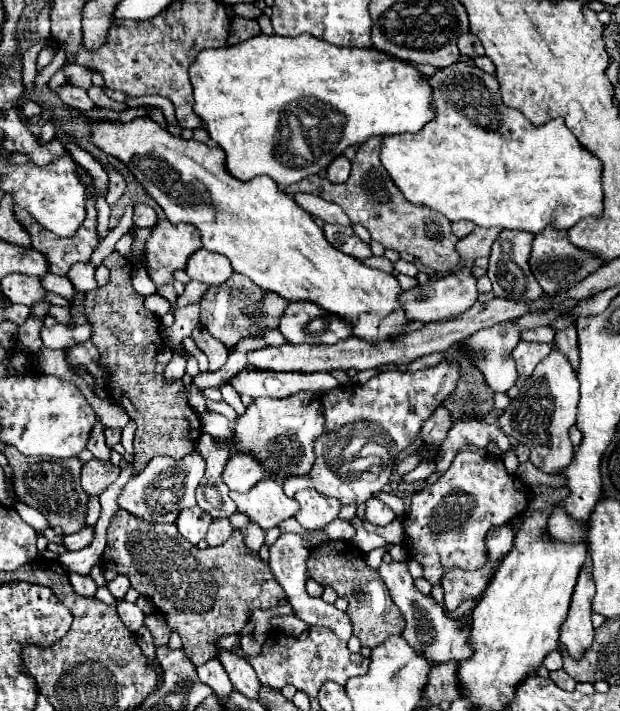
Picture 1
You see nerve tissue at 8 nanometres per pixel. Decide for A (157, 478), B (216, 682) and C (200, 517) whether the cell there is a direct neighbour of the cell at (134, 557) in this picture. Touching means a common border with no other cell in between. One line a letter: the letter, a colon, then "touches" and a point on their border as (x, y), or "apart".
A: touches (145, 519)
B: touches (207, 661)
C: touches (183, 536)

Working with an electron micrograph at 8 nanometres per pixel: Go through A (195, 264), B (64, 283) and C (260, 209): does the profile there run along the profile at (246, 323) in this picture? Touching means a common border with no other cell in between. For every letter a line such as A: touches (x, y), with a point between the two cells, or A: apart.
A: touches (222, 282)
B: apart
C: touches (260, 286)

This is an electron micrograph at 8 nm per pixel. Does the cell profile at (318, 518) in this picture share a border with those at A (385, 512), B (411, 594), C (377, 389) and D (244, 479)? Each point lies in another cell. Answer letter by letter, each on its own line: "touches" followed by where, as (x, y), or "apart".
A: apart
B: apart
C: touches (319, 494)
D: apart

